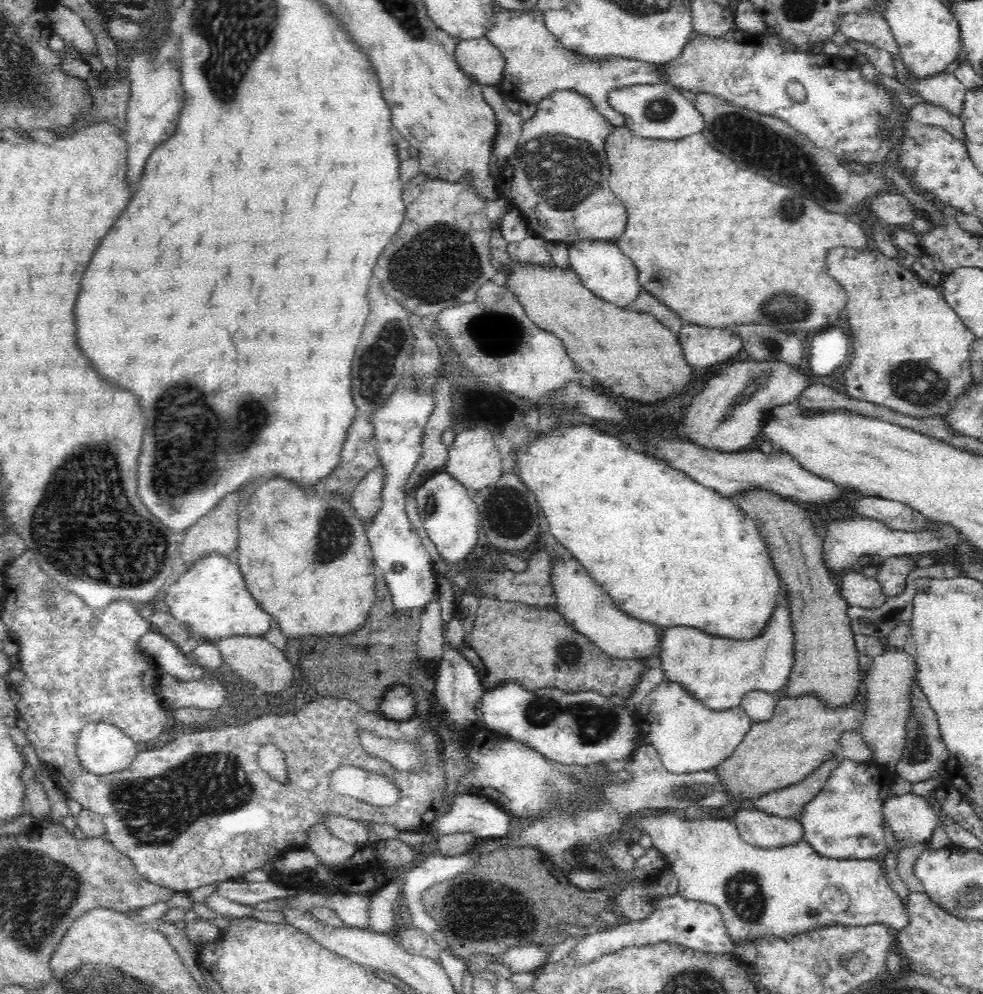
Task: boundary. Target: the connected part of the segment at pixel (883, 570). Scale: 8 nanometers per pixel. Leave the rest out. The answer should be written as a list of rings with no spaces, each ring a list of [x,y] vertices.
[[[910,555],[890,557],[878,566],[877,581],[886,596],[902,594],[906,586],[906,578],[912,570],[916,570],[916,558]]]

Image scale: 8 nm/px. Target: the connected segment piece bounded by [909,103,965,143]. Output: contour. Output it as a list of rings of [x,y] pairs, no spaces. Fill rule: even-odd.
[[[917,103],[909,110],[909,120],[920,125],[932,125],[947,130],[956,140],[964,142],[964,125],[958,115],[952,114],[942,105]]]

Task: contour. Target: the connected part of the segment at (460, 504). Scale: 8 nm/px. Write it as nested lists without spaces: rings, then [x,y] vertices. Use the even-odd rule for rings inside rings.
[[[444,469],[434,472],[426,482],[416,488],[417,510],[423,527],[434,542],[438,552],[451,568],[462,558],[466,558],[478,540],[478,509],[471,492]]]

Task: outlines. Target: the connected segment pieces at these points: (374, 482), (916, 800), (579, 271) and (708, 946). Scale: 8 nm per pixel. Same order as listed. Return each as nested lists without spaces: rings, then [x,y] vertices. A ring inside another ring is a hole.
[[[376,466],[362,479],[352,493],[350,503],[354,507],[355,515],[369,523],[382,506],[382,489],[386,484],[383,466]]]
[[[913,792],[883,802],[884,828],[902,848],[928,844],[938,824],[938,809],[930,798]]]
[[[580,240],[568,245],[571,269],[580,277],[581,283],[598,298],[616,304],[620,308],[631,308],[641,286],[634,262],[622,254],[616,243],[598,240]]]
[[[676,893],[658,900],[656,910],[642,920],[622,921],[614,929],[592,932],[581,938],[571,950],[571,957],[575,964],[588,964],[588,962],[602,958],[604,954],[616,952],[627,946],[641,947],[660,941],[680,944],[690,949],[716,955],[728,954],[737,945],[727,934],[720,911],[713,904],[688,900],[685,896]]]

